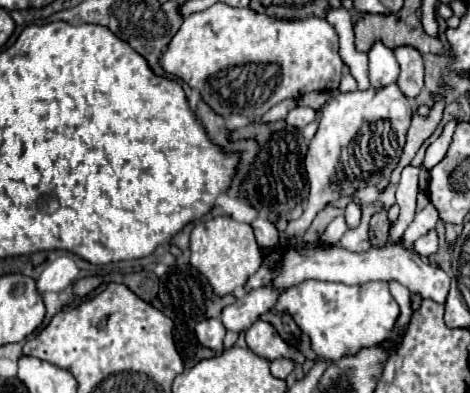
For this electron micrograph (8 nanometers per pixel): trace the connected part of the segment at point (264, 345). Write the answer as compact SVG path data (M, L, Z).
M256 320L248 330L246 330L246 344L248 348L268 360L276 360L276 358L292 358L296 362L304 362L304 356L294 350L288 342L284 342L280 338L280 334L274 330L272 324L264 322L264 320Z

